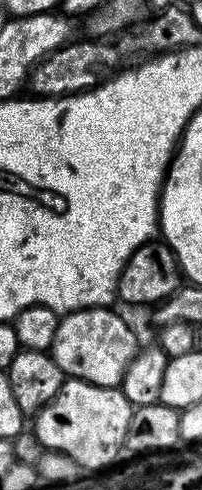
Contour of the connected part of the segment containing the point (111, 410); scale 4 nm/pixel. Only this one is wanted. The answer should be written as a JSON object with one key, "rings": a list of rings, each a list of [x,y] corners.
{"rings":[[[67,378],[58,394],[41,411],[37,412],[32,430],[42,443],[43,448],[66,455],[78,463],[82,469],[106,467],[109,463],[117,461],[118,454],[123,454],[126,434],[130,432],[130,422],[134,413],[135,408],[126,400],[126,394],[118,387],[97,387],[91,383],[85,383],[83,379]]]}

